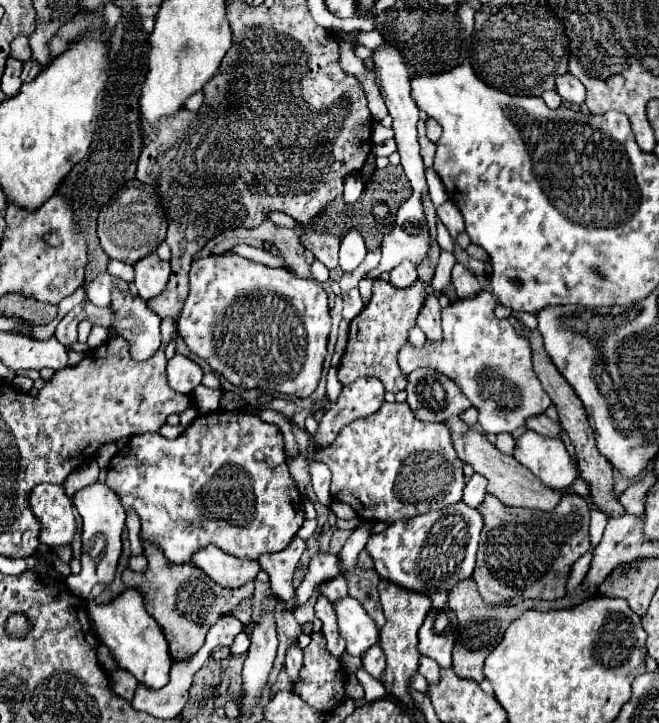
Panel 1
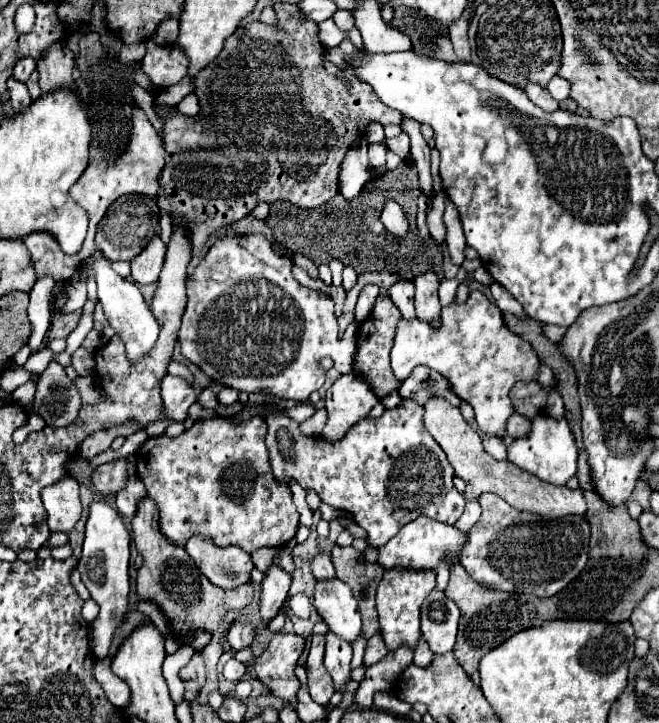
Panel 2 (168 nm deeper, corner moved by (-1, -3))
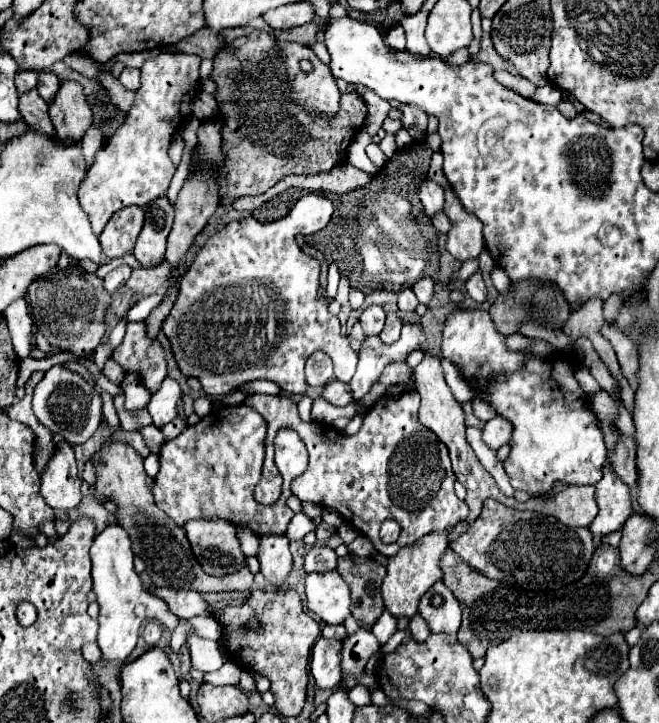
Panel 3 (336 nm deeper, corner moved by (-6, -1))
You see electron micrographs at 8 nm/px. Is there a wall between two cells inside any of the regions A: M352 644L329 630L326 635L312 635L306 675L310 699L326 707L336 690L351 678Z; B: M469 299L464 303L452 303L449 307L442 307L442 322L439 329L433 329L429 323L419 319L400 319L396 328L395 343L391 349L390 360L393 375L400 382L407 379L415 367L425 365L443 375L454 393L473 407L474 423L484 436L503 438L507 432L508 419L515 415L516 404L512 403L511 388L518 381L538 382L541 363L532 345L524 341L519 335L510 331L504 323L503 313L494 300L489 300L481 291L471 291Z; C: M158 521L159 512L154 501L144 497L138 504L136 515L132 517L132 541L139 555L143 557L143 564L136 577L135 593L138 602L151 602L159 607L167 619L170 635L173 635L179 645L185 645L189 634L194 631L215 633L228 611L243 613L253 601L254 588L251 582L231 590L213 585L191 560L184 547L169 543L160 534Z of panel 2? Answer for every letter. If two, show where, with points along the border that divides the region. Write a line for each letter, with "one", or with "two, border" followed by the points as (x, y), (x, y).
A: two, border (326, 635), (323, 665), (331, 678), (335, 690)
B: one
C: one

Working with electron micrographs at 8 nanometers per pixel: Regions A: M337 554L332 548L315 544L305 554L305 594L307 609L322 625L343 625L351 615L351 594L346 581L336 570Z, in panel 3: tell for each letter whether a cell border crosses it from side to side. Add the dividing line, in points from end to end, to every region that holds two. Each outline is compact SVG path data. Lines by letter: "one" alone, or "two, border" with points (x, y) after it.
A: two, border (334, 570), (320, 572), (307, 572)

